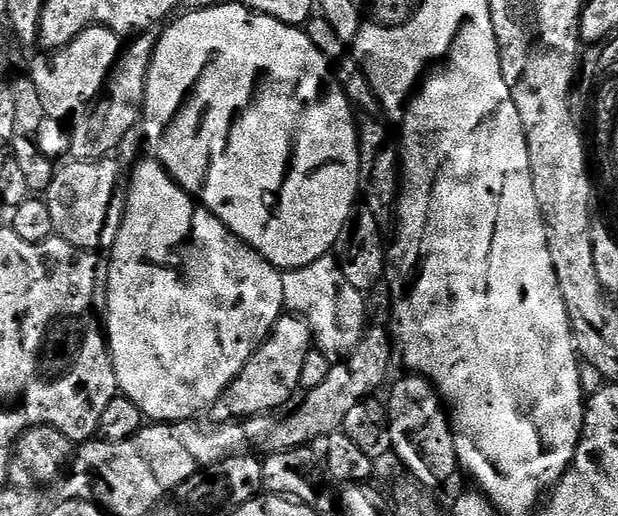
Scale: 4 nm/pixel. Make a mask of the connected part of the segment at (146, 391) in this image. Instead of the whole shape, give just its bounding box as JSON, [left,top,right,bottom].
[106,157,285,423]

